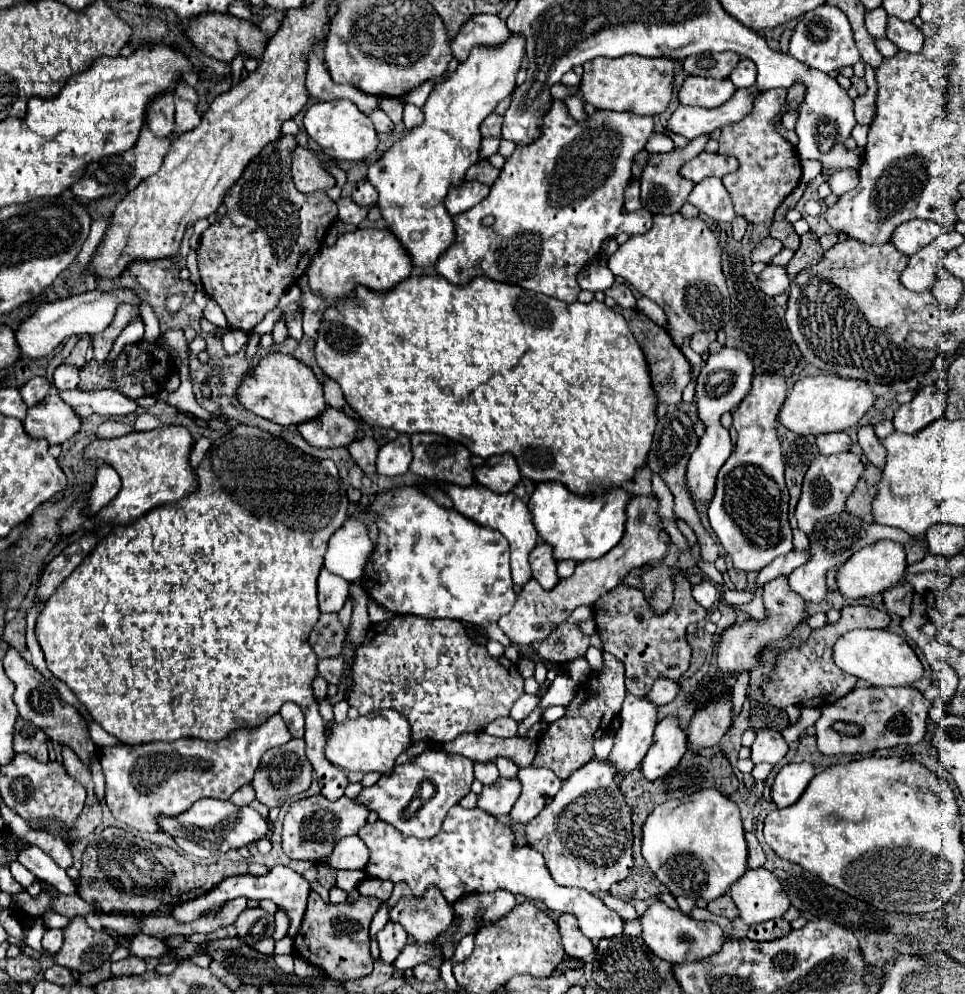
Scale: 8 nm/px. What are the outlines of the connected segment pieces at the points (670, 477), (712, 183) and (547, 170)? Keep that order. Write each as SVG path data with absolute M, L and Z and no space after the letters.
M676 408L668 410L658 420L658 426L656 426L656 432L654 432L654 442L652 442L652 448L650 448L650 454L648 454L648 466L650 466L652 472L658 472L664 478L670 492L674 494L674 514L676 514L676 518L684 520L696 532L696 538L698 538L700 548L702 548L702 558L708 560L708 562L714 562L718 558L718 544L712 540L712 536L702 526L700 516L698 516L698 512L696 512L696 508L692 504L690 492L688 492L686 482L684 482L686 464L690 460L690 454L696 450L696 446L698 446L698 436L694 432L694 424L688 418L688 414L682 412L682 410L676 410Z
M706 178L704 182L696 184L688 196L688 202L702 214L720 222L732 222L736 216L730 194L720 178Z
M554 100L542 122L542 136L534 144L516 146L490 194L474 208L454 216L456 242L440 256L436 272L458 286L468 284L476 276L484 276L494 282L542 292L564 302L576 302L580 294L576 274L600 254L604 240L620 232L636 236L652 228L653 219L648 211L622 212L622 194L632 178L632 158L644 148L652 132L654 122L650 116L600 110L586 122L576 122L570 118L564 102Z

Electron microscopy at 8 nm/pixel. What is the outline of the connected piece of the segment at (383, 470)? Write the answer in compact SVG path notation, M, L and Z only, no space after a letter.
M398 434L396 440L384 444L378 450L376 470L378 474L384 474L384 476L400 476L408 472L410 462L412 462L410 440L406 434Z

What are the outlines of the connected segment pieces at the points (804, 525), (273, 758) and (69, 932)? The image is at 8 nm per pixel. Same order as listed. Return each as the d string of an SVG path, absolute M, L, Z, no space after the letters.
M842 452L842 454L832 454L832 456L822 456L822 454L816 456L816 460L812 460L812 464L804 476L802 496L796 506L798 528L804 534L810 534L820 518L846 512L846 498L848 498L848 494L852 494L852 488L856 488L856 482L862 472L864 472L864 464L860 462L860 456L856 456L852 452Z
M290 740L282 746L276 746L272 750L268 750L262 756L262 762L256 770L256 776L252 780L252 786L256 790L256 800L260 800L264 806L274 808L274 806L282 806L288 798L302 794L310 788L312 782L312 764L306 758L304 752L304 740Z
M82 916L70 920L62 932L64 944L54 956L54 962L68 970L78 970L80 974L96 970L114 952L114 938L106 932L94 932Z

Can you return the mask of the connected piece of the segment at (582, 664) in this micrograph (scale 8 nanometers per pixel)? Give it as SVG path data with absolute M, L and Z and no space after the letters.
M576 658L576 660L572 660L572 662L568 664L568 674L570 674L570 678L578 684L578 682L588 680L590 674L592 674L592 670L590 670L590 664L586 662L586 658Z

